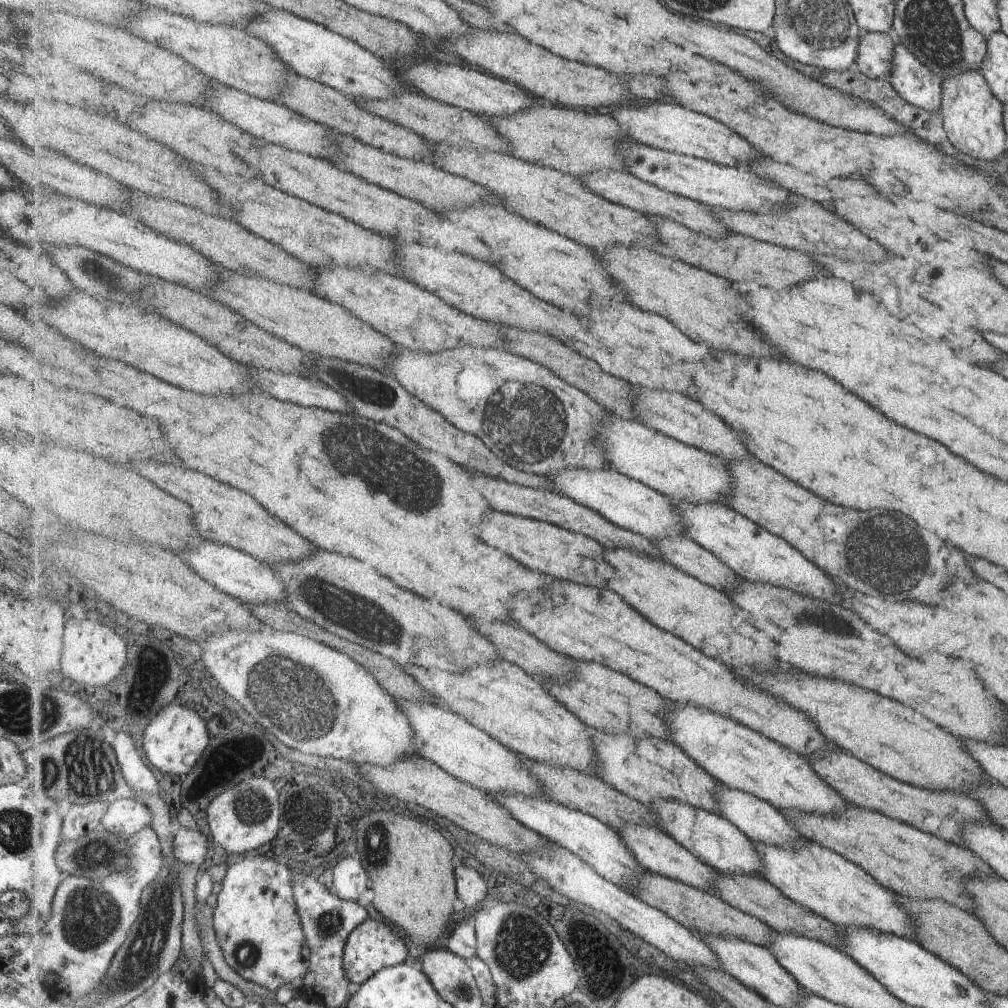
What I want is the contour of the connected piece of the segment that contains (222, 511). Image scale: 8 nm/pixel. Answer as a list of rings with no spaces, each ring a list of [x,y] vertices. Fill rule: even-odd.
[[[143,462],[139,472],[153,480],[157,486],[167,490],[173,496],[179,496],[179,500],[191,504],[195,512],[195,522],[199,526],[199,534],[203,538],[209,538],[213,542],[219,542],[240,551],[252,555],[259,563],[271,566],[277,564],[291,564],[301,562],[317,554],[315,546],[293,532],[287,524],[283,524],[279,518],[271,516],[253,496],[247,492],[241,492],[239,488],[233,488],[229,484],[223,484],[207,474],[177,468],[173,464],[153,464]]]

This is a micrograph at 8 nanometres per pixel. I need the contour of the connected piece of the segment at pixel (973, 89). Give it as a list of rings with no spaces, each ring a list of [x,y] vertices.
[[[966,71],[941,84],[941,120],[947,140],[961,154],[975,160],[998,160],[1005,153],[1005,134],[1001,124],[1001,106],[990,92],[981,72]]]

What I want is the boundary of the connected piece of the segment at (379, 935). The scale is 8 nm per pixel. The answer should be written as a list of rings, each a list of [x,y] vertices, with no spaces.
[[[367,919],[350,934],[344,955],[344,968],[351,982],[362,985],[376,972],[401,964],[407,960],[407,944],[401,935],[396,934],[393,927],[383,924],[382,921]]]

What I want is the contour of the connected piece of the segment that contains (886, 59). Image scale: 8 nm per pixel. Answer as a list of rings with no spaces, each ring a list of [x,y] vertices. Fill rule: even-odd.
[[[862,32],[857,65],[869,79],[886,78],[894,58],[895,38],[891,33]]]

